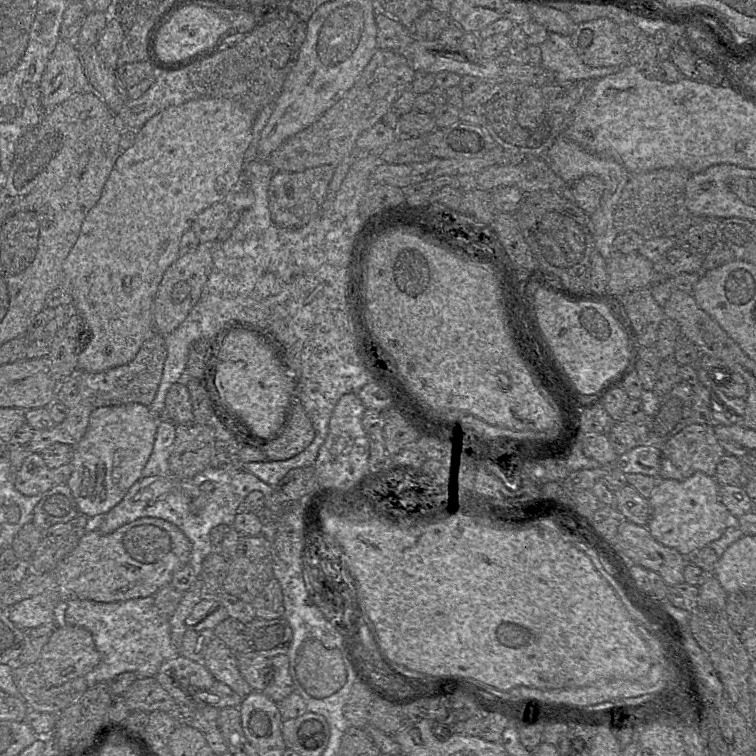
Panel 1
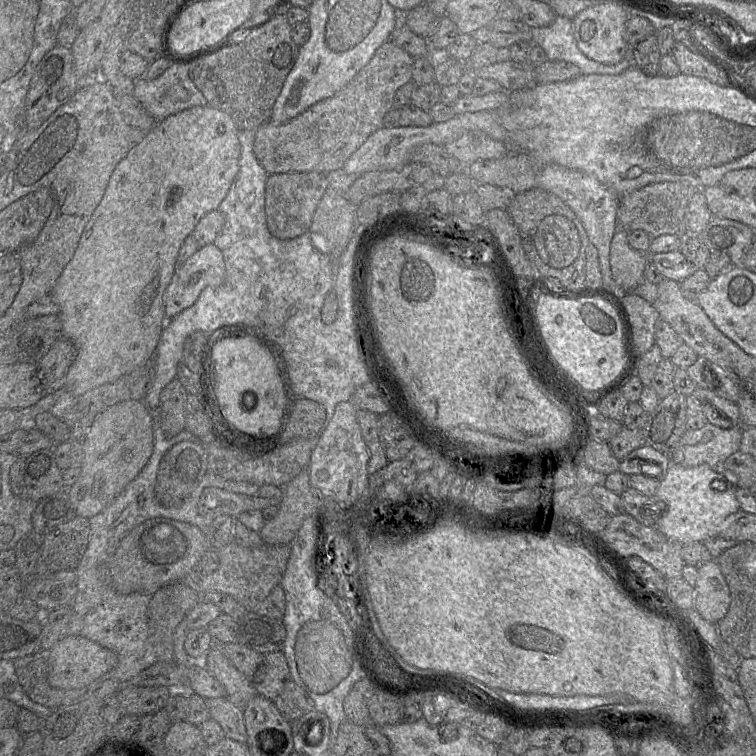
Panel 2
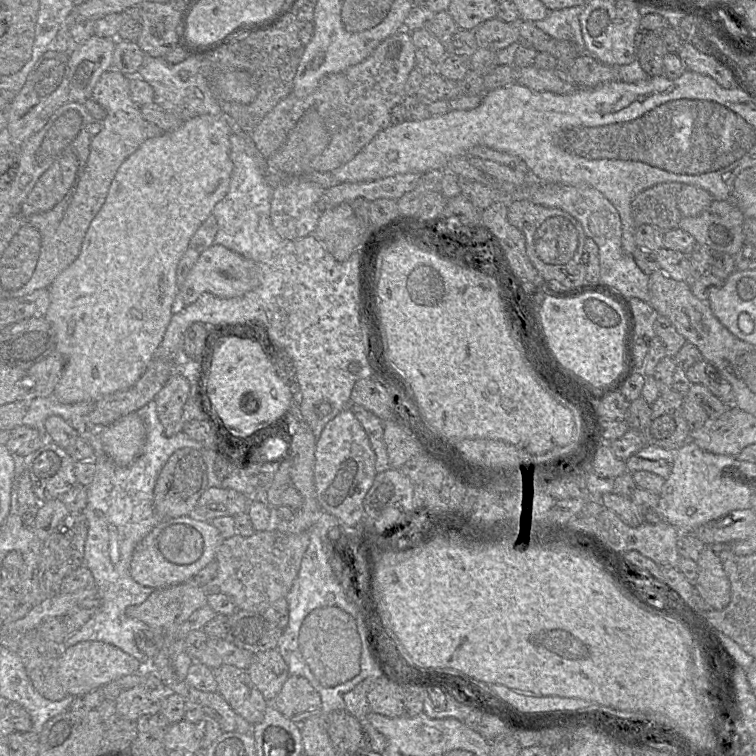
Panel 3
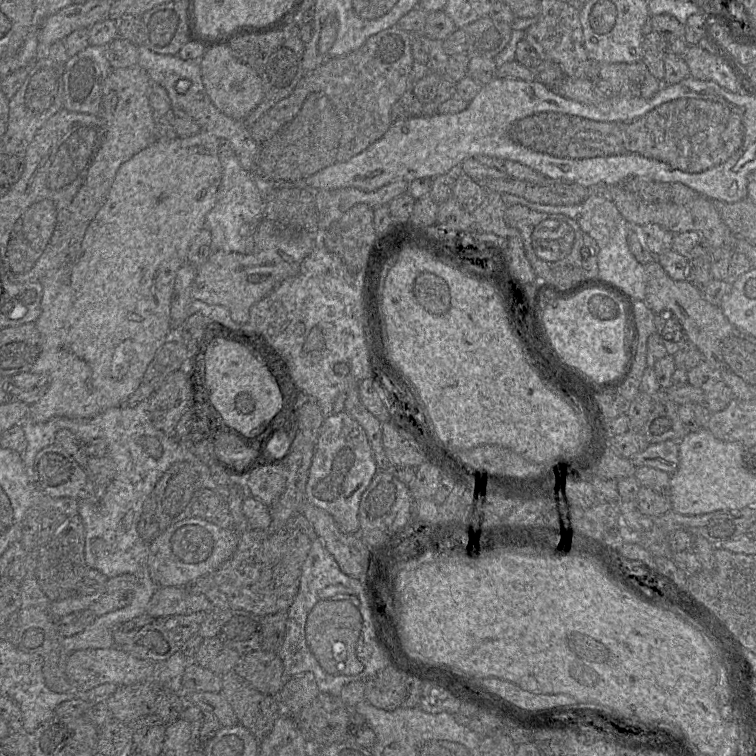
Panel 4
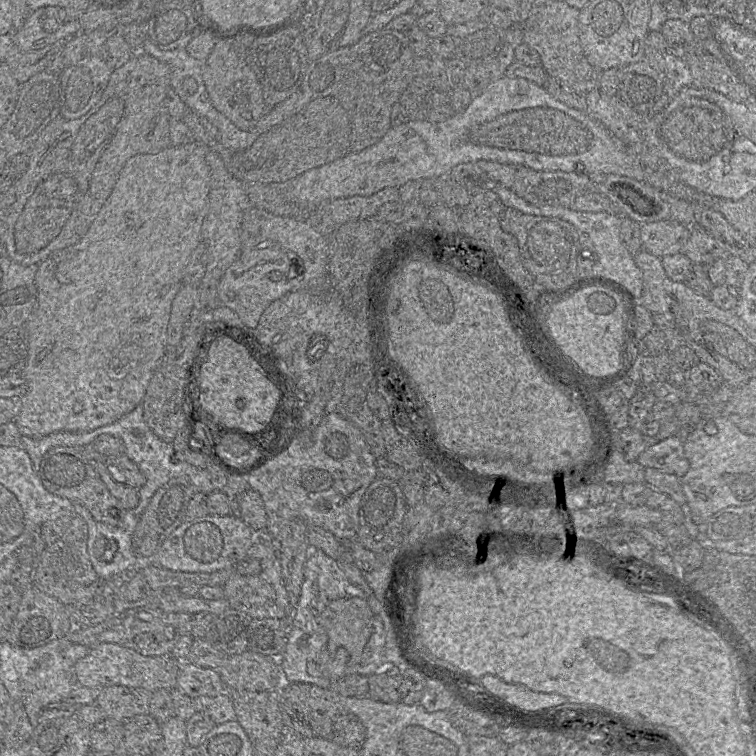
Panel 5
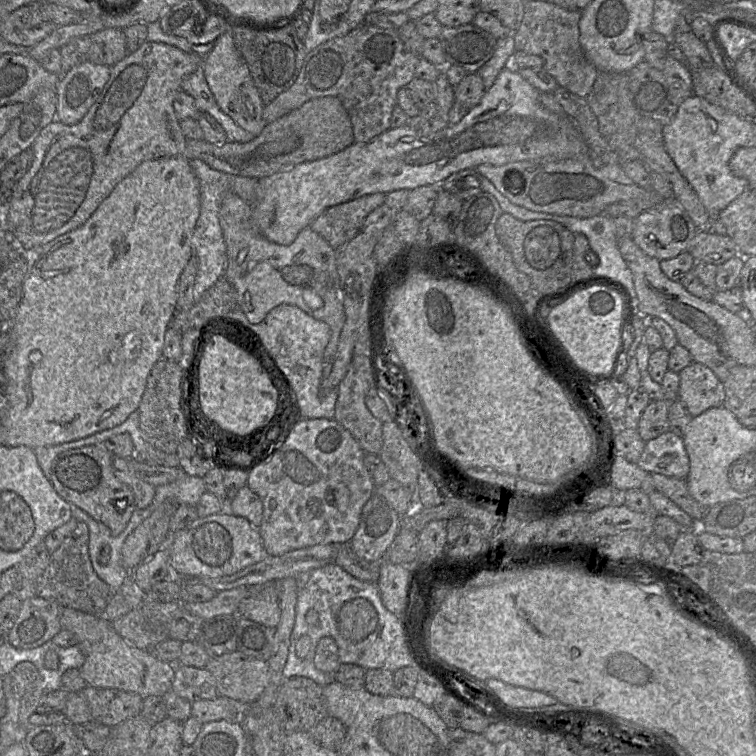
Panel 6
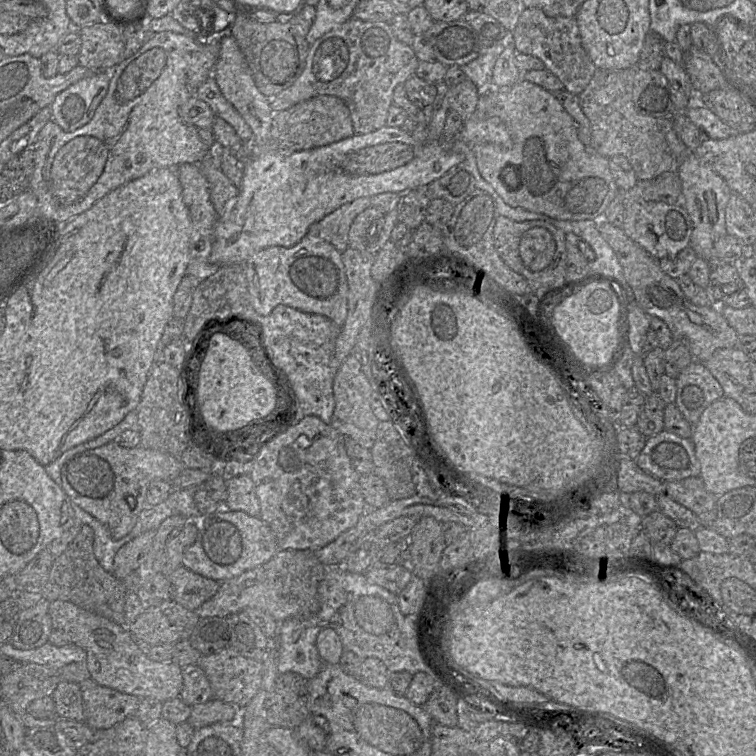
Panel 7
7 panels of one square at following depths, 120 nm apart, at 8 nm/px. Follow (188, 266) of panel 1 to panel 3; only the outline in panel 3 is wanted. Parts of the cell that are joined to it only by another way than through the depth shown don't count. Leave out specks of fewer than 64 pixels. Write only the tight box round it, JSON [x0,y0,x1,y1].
[178,244,260,306]

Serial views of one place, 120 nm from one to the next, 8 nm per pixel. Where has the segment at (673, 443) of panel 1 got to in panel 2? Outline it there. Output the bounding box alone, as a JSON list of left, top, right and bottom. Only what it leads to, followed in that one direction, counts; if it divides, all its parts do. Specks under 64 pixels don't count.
[669,423,743,473]

